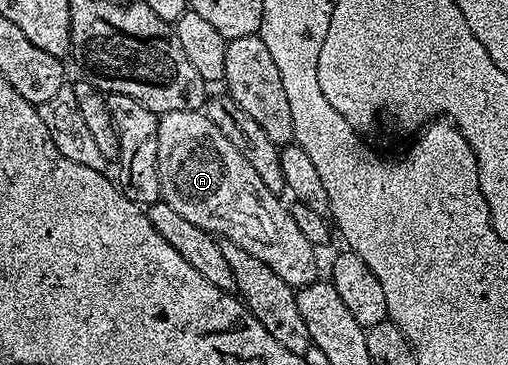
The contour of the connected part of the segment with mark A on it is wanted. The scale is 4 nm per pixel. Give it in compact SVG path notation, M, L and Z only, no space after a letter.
M177 110L164 112L159 116L157 174L160 201L167 203L174 213L181 214L181 218L193 222L193 226L201 226L201 230L216 238L241 246L241 250L253 254L253 258L261 258L261 262L265 262L265 266L269 266L269 270L273 270L277 278L296 290L315 283L320 275L319 268L315 265L316 245L311 244L305 234L301 234L297 222L293 222L290 207L286 203L283 205L283 200L270 192L261 182L260 175L249 166L248 159L202 111Z

